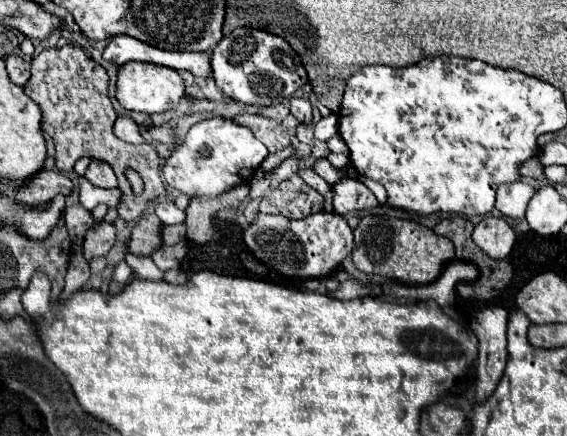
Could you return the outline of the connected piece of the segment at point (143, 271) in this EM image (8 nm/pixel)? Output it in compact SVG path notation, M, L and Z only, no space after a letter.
M132 252L126 254L128 264L134 268L138 278L148 278L148 280L162 280L164 272L156 268L156 264L152 262L152 256L136 256Z

